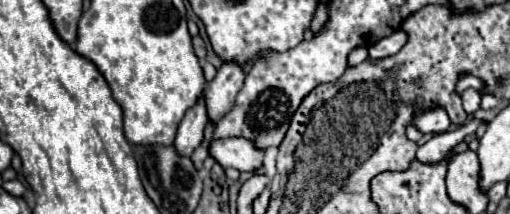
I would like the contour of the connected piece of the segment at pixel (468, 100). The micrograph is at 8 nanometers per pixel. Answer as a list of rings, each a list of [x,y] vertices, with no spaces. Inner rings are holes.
[[[465,90],[463,94],[463,108],[467,114],[473,114],[479,110],[479,104],[481,104],[481,96],[477,94],[477,90]]]

